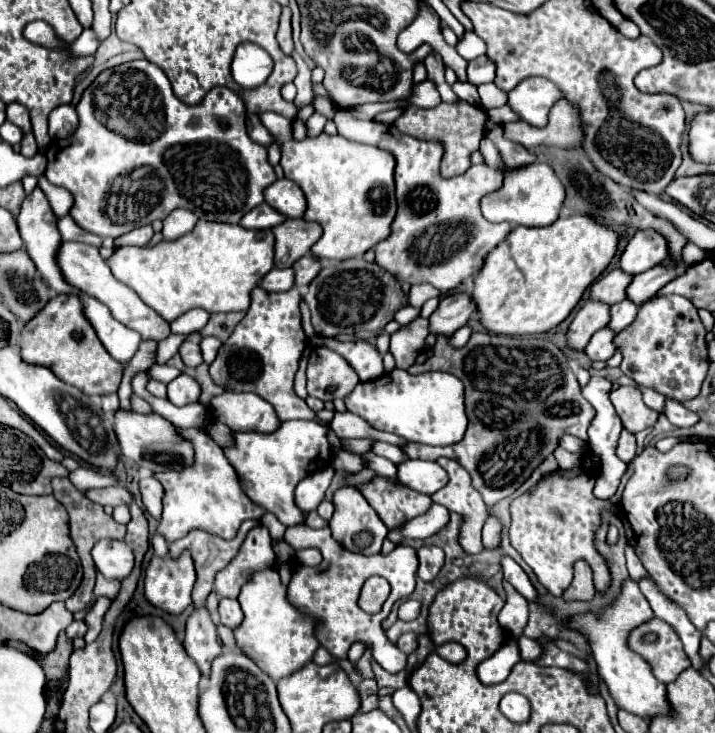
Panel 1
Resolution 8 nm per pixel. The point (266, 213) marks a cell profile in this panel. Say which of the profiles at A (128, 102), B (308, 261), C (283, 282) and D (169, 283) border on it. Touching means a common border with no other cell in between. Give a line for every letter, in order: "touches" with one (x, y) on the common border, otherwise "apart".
A: touches (248, 211)
B: apart
C: apart
D: touches (253, 229)

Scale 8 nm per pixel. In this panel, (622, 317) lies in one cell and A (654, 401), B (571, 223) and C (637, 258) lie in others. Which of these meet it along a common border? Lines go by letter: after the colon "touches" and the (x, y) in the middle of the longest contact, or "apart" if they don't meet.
A: apart
B: apart
C: apart

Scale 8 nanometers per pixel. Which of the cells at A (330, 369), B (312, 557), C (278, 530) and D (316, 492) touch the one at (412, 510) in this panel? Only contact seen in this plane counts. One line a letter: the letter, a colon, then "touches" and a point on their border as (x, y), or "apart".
A: apart
B: apart
C: apart
D: apart

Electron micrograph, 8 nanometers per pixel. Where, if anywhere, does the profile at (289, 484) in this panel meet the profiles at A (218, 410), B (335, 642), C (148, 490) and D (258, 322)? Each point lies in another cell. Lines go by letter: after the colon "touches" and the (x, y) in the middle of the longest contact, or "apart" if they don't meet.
A: touches (257, 431)
B: touches (294, 524)
C: apart
D: touches (298, 418)

